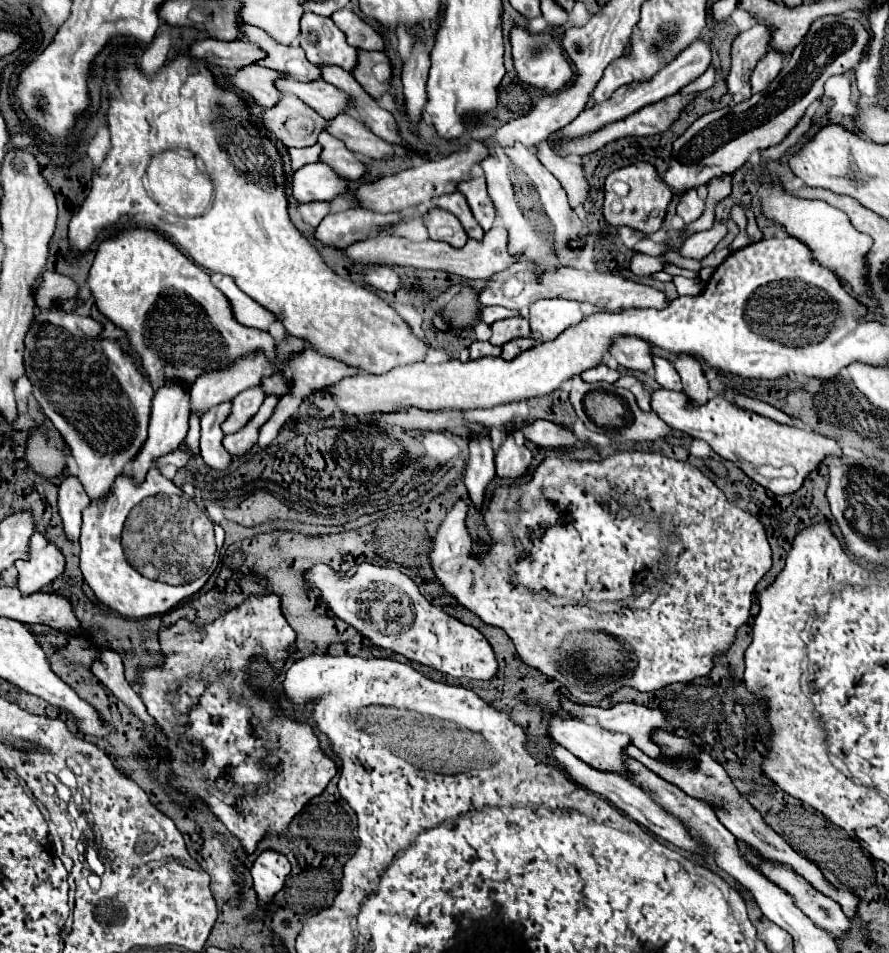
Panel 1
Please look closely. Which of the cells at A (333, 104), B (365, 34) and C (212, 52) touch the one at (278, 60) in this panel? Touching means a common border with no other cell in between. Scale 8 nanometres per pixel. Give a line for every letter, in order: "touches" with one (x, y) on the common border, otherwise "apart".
A: touches (299, 80)
B: apart
C: touches (257, 47)

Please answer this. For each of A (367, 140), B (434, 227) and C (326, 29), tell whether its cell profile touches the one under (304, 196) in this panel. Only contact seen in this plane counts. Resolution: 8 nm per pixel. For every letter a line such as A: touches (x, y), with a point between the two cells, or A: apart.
A: apart
B: apart
C: apart

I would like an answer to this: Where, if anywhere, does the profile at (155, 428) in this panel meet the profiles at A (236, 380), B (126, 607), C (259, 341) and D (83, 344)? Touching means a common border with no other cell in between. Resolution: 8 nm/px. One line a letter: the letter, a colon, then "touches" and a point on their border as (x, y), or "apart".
A: touches (188, 400)
B: touches (144, 477)
C: touches (172, 382)
D: touches (147, 431)

